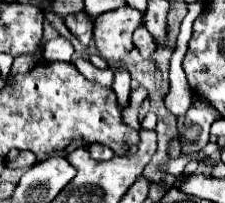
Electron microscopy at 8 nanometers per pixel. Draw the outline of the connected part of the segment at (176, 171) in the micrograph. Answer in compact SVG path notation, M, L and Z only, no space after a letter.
M189 155L181 156L178 159L170 160L167 163L159 165L165 173L169 173L175 175L175 177L179 177L183 171L185 166L192 160L192 157Z

